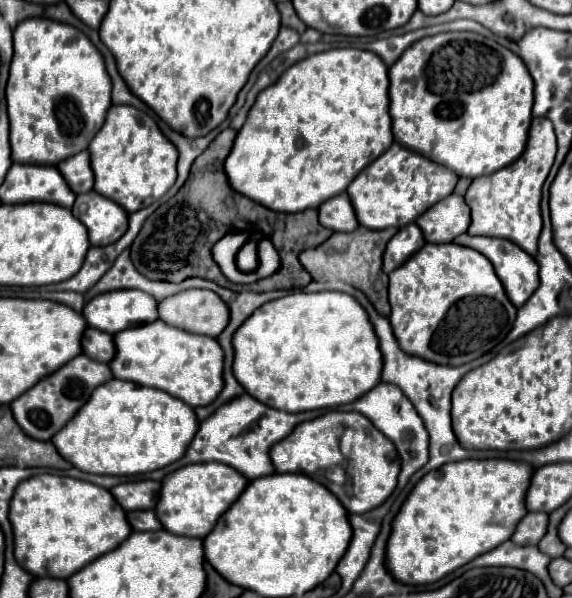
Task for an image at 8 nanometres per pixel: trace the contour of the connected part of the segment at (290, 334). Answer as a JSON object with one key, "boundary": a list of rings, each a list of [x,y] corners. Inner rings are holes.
{"boundary":[[[290,293],[256,309],[234,335],[234,375],[258,401],[288,413],[352,403],[380,383],[382,351],[362,305],[348,293]]]}

